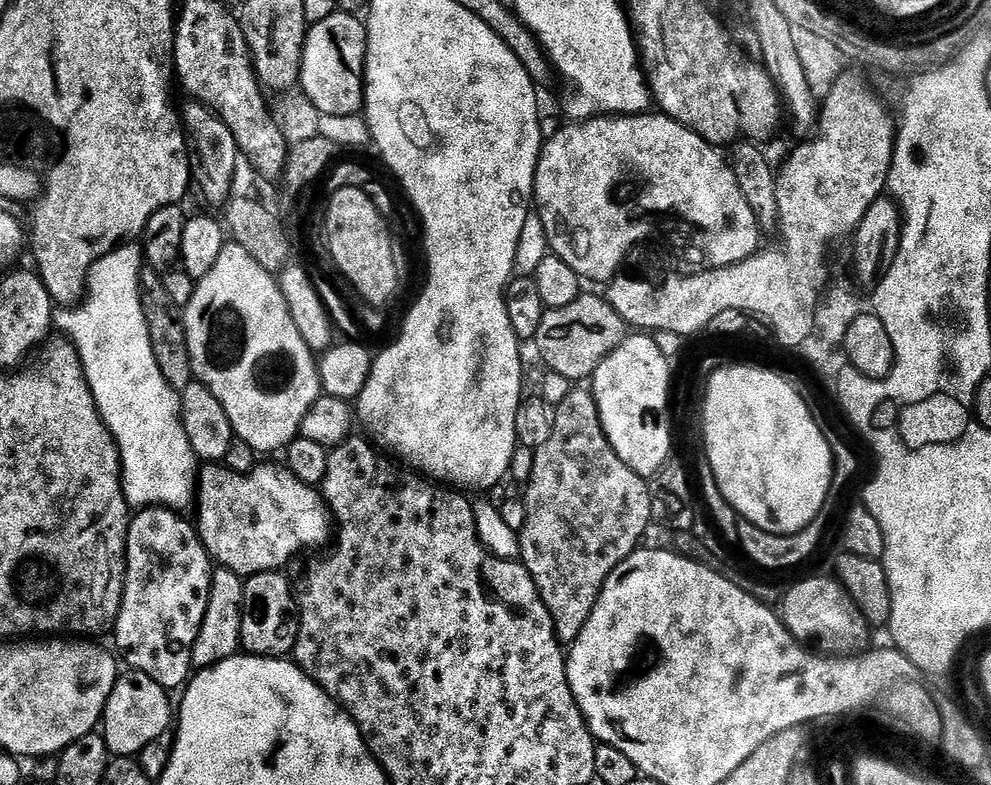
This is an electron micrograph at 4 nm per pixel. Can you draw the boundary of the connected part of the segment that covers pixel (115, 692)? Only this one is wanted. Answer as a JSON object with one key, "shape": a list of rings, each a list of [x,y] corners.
{"shape":[[[124,670],[124,673],[107,689],[102,725],[102,735],[107,751],[113,757],[139,757],[140,751],[154,738],[165,735],[174,724],[174,704],[168,701],[169,689],[158,686],[154,678],[141,672]]]}

